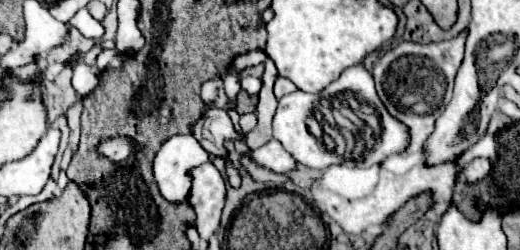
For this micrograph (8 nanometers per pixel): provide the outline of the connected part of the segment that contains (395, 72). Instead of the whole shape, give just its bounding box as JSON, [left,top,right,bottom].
[371,32,467,156]

